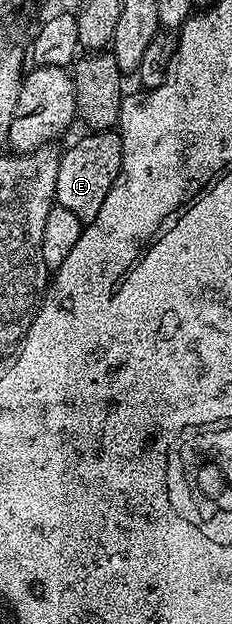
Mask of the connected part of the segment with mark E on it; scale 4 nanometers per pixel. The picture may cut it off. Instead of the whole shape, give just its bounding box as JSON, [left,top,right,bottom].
[55,131,122,223]

